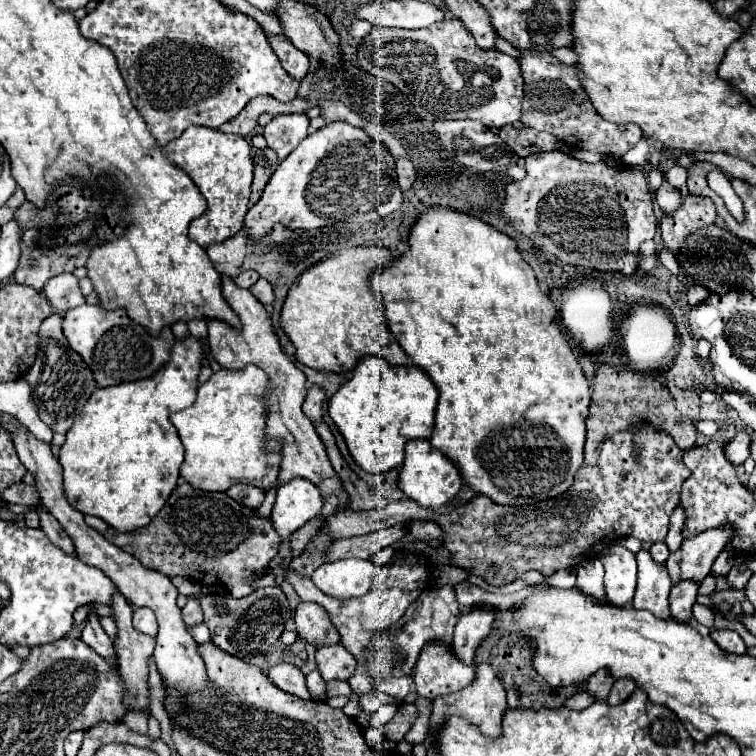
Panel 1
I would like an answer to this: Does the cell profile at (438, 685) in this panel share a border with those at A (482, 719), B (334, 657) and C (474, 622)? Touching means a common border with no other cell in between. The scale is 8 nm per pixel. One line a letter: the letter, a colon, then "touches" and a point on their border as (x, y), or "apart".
A: touches (458, 689)
B: apart
C: touches (459, 657)

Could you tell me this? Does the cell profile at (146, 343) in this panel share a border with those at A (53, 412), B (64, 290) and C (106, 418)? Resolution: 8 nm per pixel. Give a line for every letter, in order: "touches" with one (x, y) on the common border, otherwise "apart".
A: touches (77, 352)
B: touches (74, 307)
C: touches (142, 377)

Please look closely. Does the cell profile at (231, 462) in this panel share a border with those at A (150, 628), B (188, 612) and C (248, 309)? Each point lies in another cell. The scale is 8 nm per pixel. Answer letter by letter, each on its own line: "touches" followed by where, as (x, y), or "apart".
A: apart
B: apart
C: touches (267, 408)

